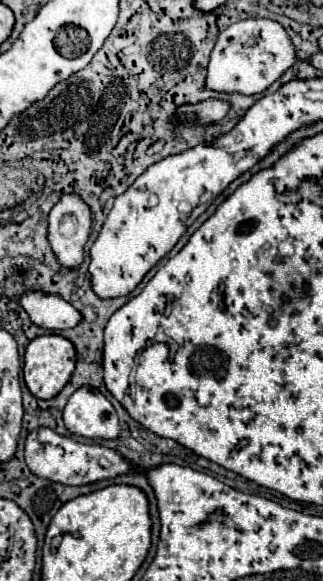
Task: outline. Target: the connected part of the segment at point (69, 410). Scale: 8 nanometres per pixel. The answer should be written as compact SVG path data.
M87 386L73 392L63 410L65 428L81 438L113 440L119 436L119 420L111 402Z

